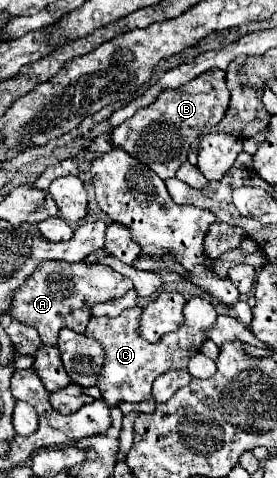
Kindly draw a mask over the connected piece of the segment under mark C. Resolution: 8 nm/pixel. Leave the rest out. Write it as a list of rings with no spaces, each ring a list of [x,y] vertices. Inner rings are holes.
[[[193,297],[187,301],[185,323],[173,331],[163,335],[161,343],[149,343],[137,335],[137,323],[141,319],[141,309],[133,307],[123,311],[119,317],[91,317],[85,335],[99,341],[105,349],[105,365],[101,371],[101,381],[97,387],[103,393],[103,399],[115,407],[119,401],[139,403],[151,397],[153,381],[171,371],[171,369],[187,369],[191,357],[201,351],[201,345],[207,341],[205,331],[215,325],[217,309],[203,297]]]

